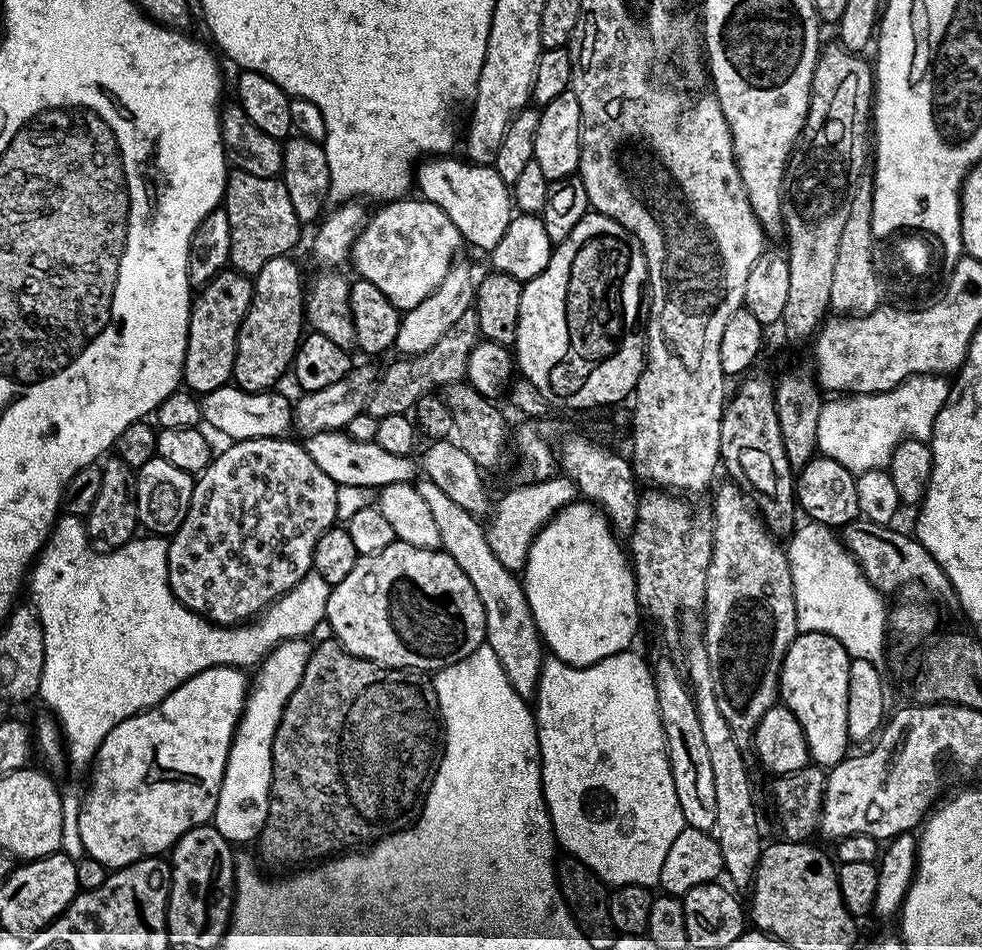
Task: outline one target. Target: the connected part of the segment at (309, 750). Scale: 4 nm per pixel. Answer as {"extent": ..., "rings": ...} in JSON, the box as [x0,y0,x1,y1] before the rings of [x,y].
{"extent":[258,639,442,866],"rings":[[[327,639],[313,647],[310,658],[306,662],[306,674],[302,674],[302,682],[298,682],[298,690],[294,690],[294,694],[290,694],[290,702],[286,702],[286,710],[282,714],[282,718],[278,722],[278,730],[274,734],[268,813],[258,837],[261,858],[269,860],[272,864],[304,866],[309,863],[308,856],[324,858],[329,854],[339,853],[341,850],[352,850],[357,846],[375,842],[381,836],[389,836],[392,832],[401,832],[419,816],[420,807],[424,805],[426,794],[430,790],[433,778],[436,777],[436,768],[440,765],[442,721],[435,683],[422,672],[407,668],[387,668],[381,664],[375,664],[373,660],[364,660],[361,656],[347,652],[340,645],[339,640]]]}

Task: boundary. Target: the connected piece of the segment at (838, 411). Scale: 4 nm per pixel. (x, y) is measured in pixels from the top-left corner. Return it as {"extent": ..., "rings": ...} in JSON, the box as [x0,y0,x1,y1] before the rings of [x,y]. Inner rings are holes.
{"extent":[818,376,950,466],"rings":[[[911,376],[909,380],[903,380],[896,388],[891,388],[889,392],[875,392],[872,396],[863,394],[848,394],[843,398],[832,398],[829,402],[821,403],[820,413],[818,414],[818,452],[819,455],[829,456],[834,462],[845,466],[857,466],[856,464],[864,464],[860,466],[887,466],[890,458],[894,454],[894,450],[899,446],[900,441],[905,439],[931,441],[932,431],[934,430],[934,422],[938,418],[938,410],[942,410],[942,406],[948,400],[948,390],[950,384],[945,377],[942,376]]]}

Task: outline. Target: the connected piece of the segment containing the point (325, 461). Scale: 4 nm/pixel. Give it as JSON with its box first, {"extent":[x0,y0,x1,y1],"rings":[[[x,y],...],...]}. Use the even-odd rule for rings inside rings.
{"extent":[304,430,418,490],"rings":[[[342,430],[311,433],[304,445],[322,472],[337,486],[366,486],[378,490],[386,485],[411,483],[418,472],[415,457],[387,453],[375,441],[356,441]]]}

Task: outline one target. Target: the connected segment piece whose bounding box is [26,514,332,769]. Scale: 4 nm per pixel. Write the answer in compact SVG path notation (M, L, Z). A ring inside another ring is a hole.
M61 515L48 535L48 540L44 544L44 549L36 557L31 569L30 575L26 580L27 591L32 591L31 607L40 618L42 626L42 642L44 643L44 661L42 662L42 678L40 679L39 699L44 699L44 704L49 713L54 717L57 724L60 725L61 732L64 733L66 741L66 760L70 765L76 768L87 769L95 761L96 752L102 746L106 734L118 726L126 718L136 716L140 712L145 712L147 708L153 708L156 704L161 704L169 694L182 682L194 678L194 674L202 674L202 670L211 668L239 668L241 670L252 670L259 665L265 656L269 656L275 648L287 640L303 640L311 637L311 632L319 624L323 625L326 620L326 606L332 593L332 585L322 578L315 570L308 572L298 586L294 586L284 596L279 596L269 608L264 609L259 616L242 624L229 626L226 624L214 624L204 616L199 616L196 612L191 612L174 594L168 585L168 540L165 537L155 534L144 534L139 538L128 540L120 548L113 548L110 552L97 552L88 538L88 525L81 517Z

